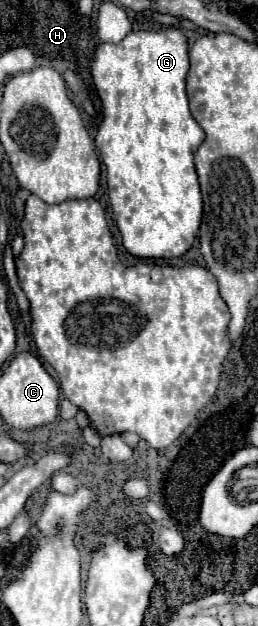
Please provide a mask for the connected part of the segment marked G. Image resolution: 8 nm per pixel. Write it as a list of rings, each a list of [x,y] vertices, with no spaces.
[[[176,27],[130,31],[120,43],[100,43],[88,69],[102,99],[102,123],[96,147],[106,165],[108,195],[122,243],[128,253],[144,259],[172,259],[184,255],[200,227],[202,193],[194,167],[194,153],[204,141],[204,129],[194,121],[186,97],[188,41]]]

